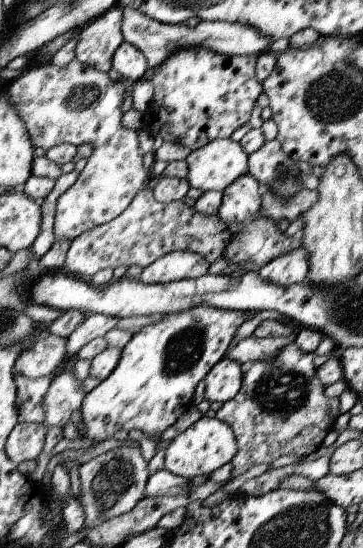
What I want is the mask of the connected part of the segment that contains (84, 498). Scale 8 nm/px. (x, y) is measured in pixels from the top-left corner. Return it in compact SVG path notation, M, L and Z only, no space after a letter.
M122 446L120 449L107 451L79 467L80 484L79 504L83 506L85 520L83 528L95 528L131 512L139 500L147 497L145 485L151 476L148 462L143 459L139 447Z

